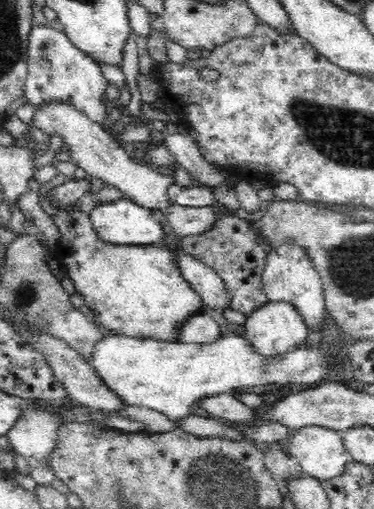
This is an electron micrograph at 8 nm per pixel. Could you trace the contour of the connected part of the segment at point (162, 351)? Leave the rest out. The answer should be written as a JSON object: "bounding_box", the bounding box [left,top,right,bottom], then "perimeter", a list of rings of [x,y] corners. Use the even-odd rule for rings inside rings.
{"bounding_box":[87,328,333,423],"perimeter":[[[229,328],[214,342],[207,343],[165,342],[105,334],[87,362],[125,404],[158,411],[173,423],[179,423],[189,415],[189,407],[198,399],[233,393],[235,389],[259,385],[319,386],[328,381],[333,355],[333,349],[312,347],[305,341],[281,355],[259,355],[241,330]]]}

